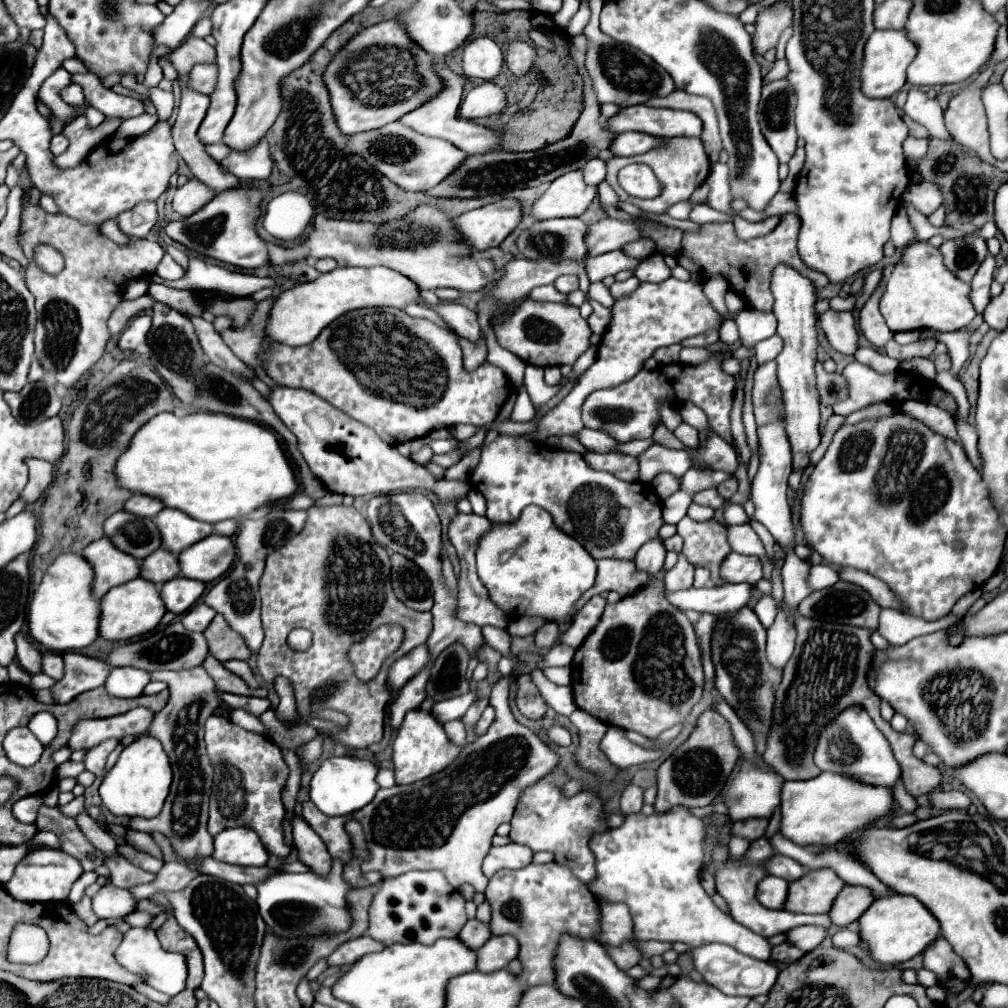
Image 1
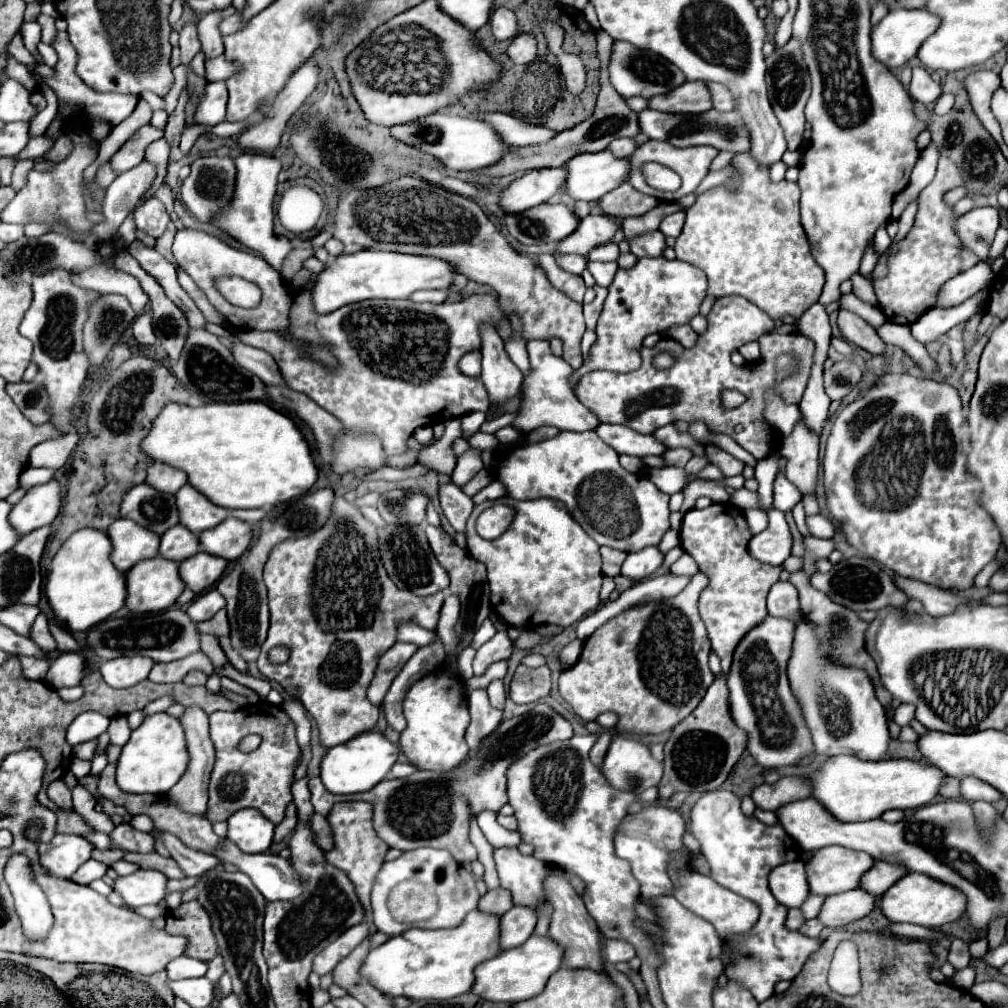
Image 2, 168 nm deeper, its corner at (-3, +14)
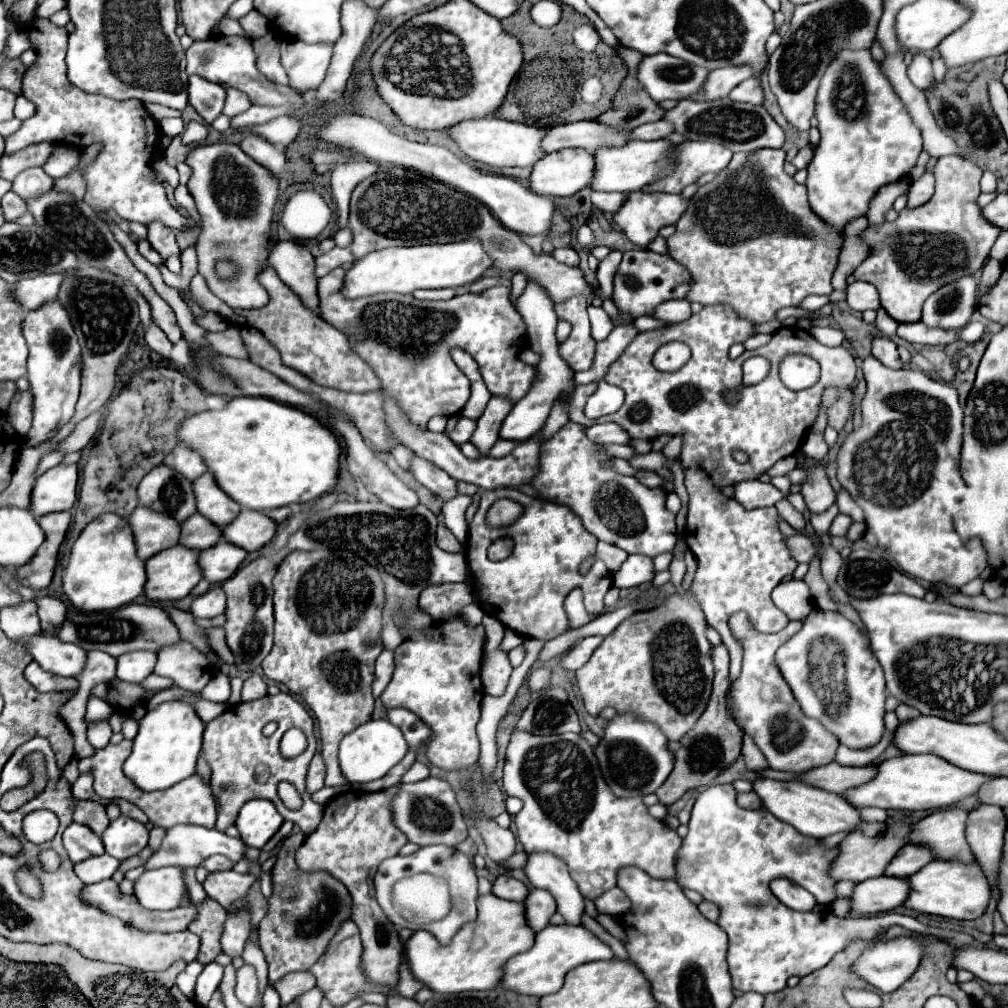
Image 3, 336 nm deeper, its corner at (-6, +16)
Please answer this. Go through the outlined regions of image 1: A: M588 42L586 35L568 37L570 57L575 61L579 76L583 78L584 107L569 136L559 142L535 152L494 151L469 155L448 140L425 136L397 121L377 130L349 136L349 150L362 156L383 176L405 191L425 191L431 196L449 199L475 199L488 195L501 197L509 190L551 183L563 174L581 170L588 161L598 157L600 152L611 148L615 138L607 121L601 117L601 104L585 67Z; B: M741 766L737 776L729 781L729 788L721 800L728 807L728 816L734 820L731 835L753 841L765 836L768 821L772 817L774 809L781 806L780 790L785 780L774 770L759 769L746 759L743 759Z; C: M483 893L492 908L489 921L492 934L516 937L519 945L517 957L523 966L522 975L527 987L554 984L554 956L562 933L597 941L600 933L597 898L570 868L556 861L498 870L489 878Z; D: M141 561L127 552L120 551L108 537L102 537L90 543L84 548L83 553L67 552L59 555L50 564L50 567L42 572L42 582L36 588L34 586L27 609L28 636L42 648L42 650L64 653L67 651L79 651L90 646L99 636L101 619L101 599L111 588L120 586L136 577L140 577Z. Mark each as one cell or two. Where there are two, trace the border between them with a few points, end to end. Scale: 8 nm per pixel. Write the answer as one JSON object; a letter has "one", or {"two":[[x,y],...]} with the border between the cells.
{"A":{"two":[[468,154],[452,173],[425,191]]},"B":{"two":[[768,819],[757,816],[734,821]]},"C":"one","D":{"two":[[83,553],[90,562],[94,572],[92,590],[100,599]]}}

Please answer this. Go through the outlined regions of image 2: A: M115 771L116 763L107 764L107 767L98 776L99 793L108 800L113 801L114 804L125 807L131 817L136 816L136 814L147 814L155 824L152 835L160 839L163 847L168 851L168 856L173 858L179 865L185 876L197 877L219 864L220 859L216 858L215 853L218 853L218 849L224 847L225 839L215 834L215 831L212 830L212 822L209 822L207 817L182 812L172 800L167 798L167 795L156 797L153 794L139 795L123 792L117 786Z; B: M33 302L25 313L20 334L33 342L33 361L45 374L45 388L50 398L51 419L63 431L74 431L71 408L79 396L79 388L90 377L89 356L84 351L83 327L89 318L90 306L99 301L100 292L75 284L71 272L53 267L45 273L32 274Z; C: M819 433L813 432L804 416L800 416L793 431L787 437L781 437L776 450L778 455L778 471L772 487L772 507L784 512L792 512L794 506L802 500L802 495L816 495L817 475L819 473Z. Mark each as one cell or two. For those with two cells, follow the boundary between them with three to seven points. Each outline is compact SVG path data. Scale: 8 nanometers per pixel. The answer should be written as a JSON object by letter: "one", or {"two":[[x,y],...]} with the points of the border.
{"A":{"two":[[155,829],[168,831],[185,845],[200,852],[214,855]]},"B":"one","C":{"two":[[780,457],[785,460],[784,473],[786,477],[800,491],[801,495]]}}

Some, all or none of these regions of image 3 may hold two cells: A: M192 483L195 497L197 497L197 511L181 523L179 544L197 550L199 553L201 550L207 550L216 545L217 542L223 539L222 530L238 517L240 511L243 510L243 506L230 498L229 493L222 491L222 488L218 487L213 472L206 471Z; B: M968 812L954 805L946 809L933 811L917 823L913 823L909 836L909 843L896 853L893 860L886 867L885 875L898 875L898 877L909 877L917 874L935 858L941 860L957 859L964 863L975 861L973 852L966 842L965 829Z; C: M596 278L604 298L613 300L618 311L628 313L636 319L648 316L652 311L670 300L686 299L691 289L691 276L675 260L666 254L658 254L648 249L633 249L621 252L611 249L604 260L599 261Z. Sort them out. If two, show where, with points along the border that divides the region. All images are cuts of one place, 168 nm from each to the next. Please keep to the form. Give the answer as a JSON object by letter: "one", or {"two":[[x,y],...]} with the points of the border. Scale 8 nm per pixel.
{"A":{"two":[[196,511],[216,523],[222,529]]},"B":{"two":[[909,843],[925,843],[935,856]]},"C":{"two":[[623,253],[612,276],[611,298]]}}

